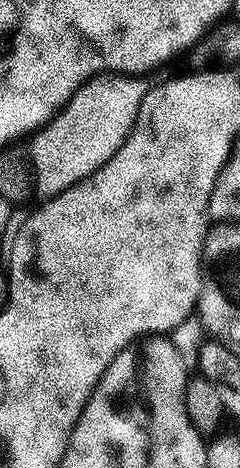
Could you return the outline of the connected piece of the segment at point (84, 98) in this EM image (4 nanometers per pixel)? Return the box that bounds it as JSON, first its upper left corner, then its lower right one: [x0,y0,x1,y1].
[31,74,150,200]

